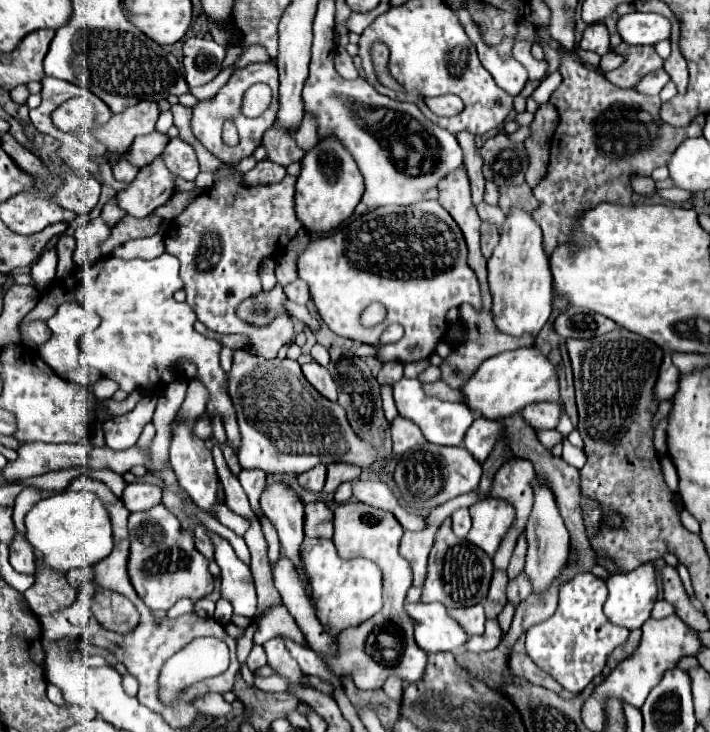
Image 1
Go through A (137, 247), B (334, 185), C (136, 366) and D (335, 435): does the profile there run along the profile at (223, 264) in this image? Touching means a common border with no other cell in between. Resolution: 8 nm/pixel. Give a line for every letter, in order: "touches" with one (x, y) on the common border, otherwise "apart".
A: touches (163, 242)
B: touches (294, 204)
C: touches (178, 266)
D: touches (265, 358)

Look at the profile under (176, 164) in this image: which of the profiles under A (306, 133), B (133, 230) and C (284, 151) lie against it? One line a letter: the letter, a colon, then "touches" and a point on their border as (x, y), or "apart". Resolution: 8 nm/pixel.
A: apart
B: apart
C: apart

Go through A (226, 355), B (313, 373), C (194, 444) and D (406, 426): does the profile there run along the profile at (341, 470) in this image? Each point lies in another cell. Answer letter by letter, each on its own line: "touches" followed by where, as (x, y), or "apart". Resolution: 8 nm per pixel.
A: apart
B: apart
C: apart
D: apart

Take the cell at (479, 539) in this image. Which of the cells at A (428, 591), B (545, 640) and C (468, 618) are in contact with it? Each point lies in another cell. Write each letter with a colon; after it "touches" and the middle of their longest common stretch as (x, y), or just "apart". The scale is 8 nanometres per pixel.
A: touches (478, 546)
B: apart
C: apart

